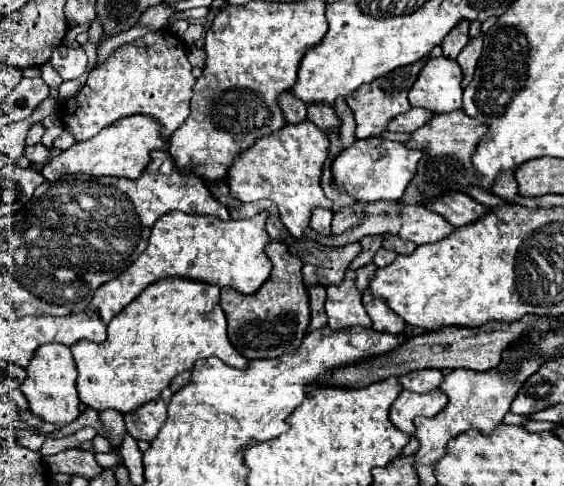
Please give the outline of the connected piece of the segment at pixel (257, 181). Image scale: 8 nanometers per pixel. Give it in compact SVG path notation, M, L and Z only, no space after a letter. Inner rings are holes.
M310 121L298 125L286 123L280 131L256 139L256 143L250 149L238 153L226 177L230 195L244 203L272 199L278 205L280 221L284 223L284 227L292 233L292 237L300 239L304 229L308 227L310 211L314 207L324 209L332 207L332 201L326 199L320 187L322 167L328 159L328 149L330 149L328 135L322 135L322 131L314 127L314 123Z

